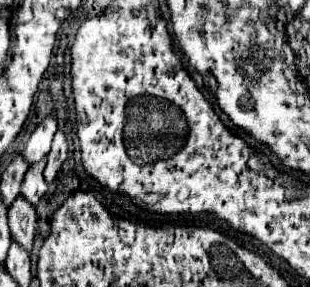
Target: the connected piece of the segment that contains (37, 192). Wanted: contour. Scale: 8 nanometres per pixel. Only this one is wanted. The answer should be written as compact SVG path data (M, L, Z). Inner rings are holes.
M40 160L38 164L30 166L26 176L24 176L24 182L22 182L22 196L32 204L32 206L38 206L40 198L46 194L48 186L44 182L44 176L42 176L42 170L46 166L46 160Z

